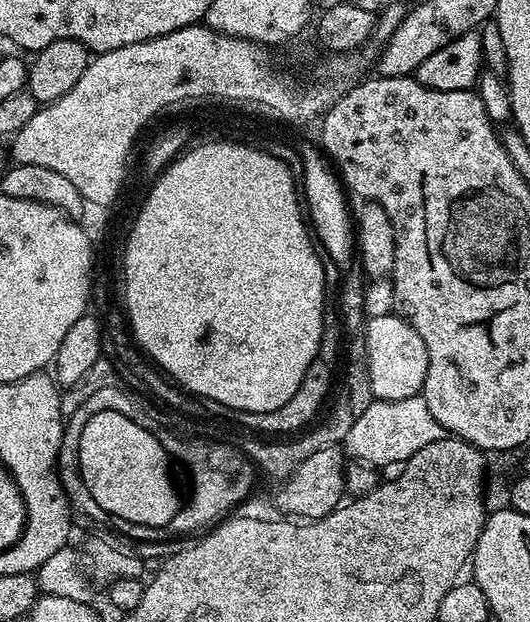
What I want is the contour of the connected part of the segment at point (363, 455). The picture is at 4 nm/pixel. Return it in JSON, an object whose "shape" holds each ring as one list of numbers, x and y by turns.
{"shape":[[422,396,406,400,373,400,366,412,355,415,353,427,342,446,355,461,385,468,407,462,418,448,426,448,426,444,434,444,434,440,442,440,445,436,442,424,430,416,430,408,426,408,426,400]]}

